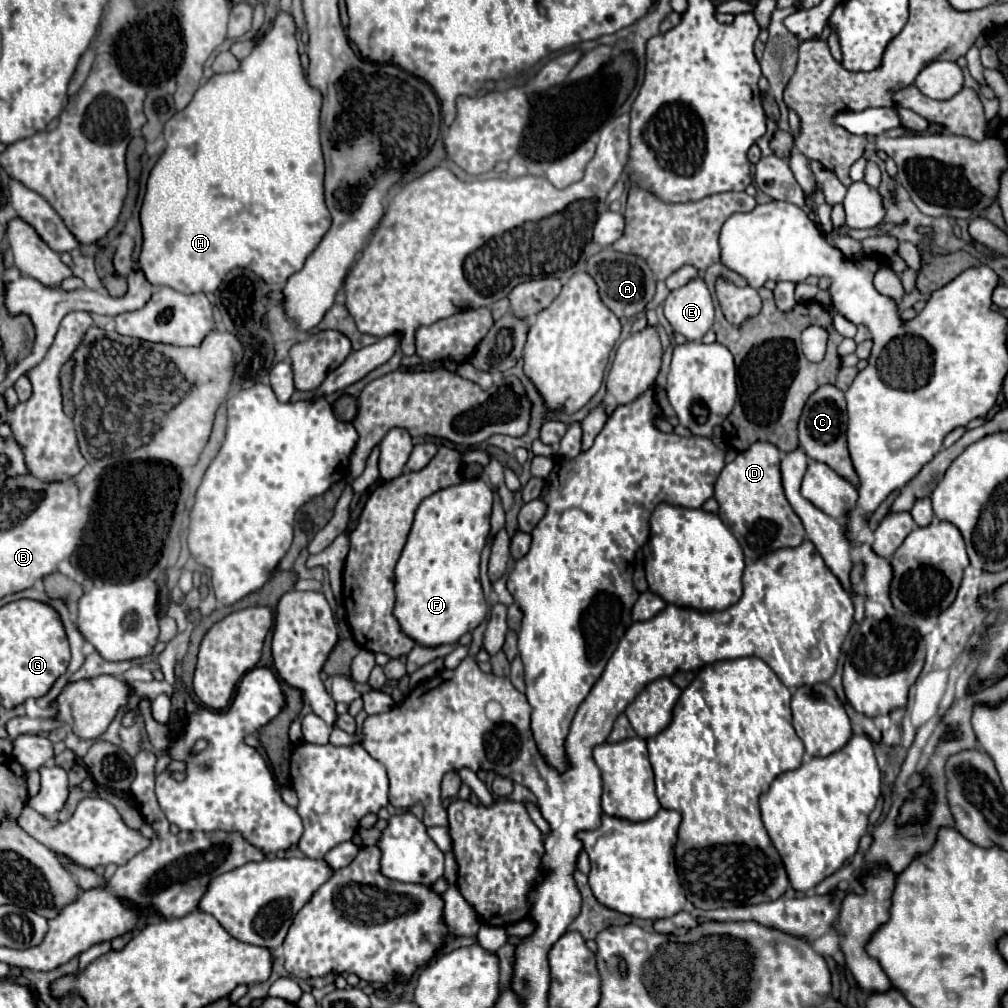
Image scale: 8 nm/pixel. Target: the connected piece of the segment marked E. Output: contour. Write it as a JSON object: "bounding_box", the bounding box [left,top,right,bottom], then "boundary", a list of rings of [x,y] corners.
{"bounding_box":[664,278,714,340],"boundary":[[[692,278],[682,288],[672,290],[664,300],[664,316],[674,332],[688,340],[702,340],[714,322],[714,304],[704,280]]]}

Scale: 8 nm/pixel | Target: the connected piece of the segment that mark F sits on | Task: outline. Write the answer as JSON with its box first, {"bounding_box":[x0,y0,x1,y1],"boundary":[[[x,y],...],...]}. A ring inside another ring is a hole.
{"bounding_box":[394,480,494,646],"boundary":[[[464,480],[456,486],[448,486],[444,490],[434,492],[426,500],[420,502],[412,532],[408,542],[402,550],[402,556],[396,564],[396,606],[394,616],[398,618],[402,632],[406,632],[414,642],[422,646],[438,646],[438,644],[452,644],[466,632],[472,632],[488,612],[488,604],[484,598],[482,584],[480,584],[480,560],[482,548],[486,546],[486,538],[490,532],[490,512],[492,512],[494,492],[482,480]]]}

